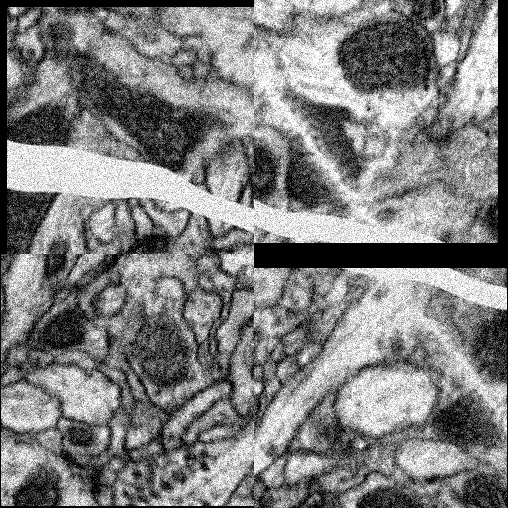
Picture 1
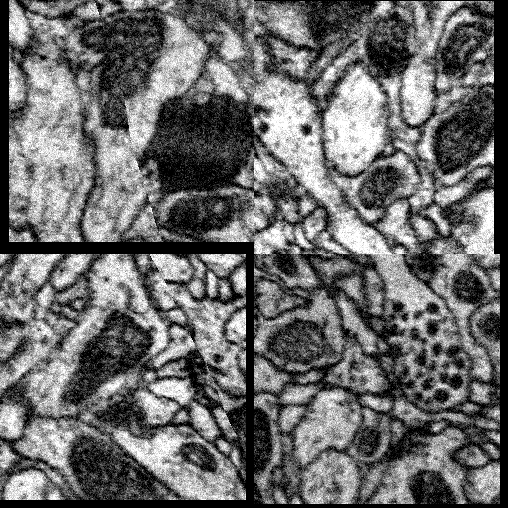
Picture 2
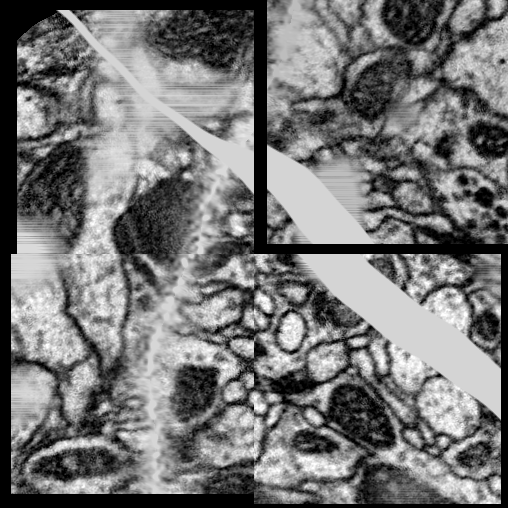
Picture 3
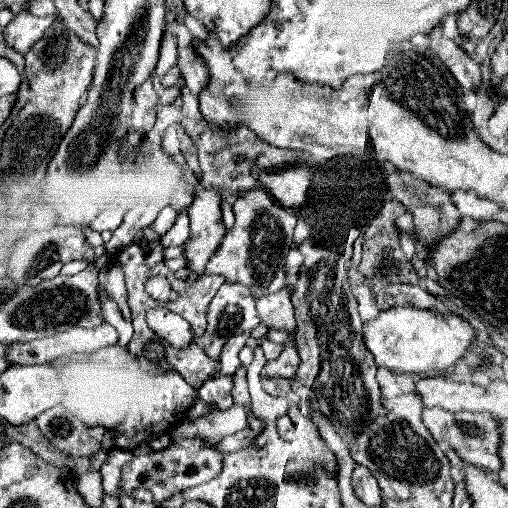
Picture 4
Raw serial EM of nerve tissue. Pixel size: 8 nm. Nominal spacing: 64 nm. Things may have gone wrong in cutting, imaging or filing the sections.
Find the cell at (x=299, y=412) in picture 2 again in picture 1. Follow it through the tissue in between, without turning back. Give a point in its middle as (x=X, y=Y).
(x=77, y=358)

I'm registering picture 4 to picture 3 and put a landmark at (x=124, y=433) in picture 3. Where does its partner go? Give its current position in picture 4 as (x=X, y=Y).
(x=149, y=79)

